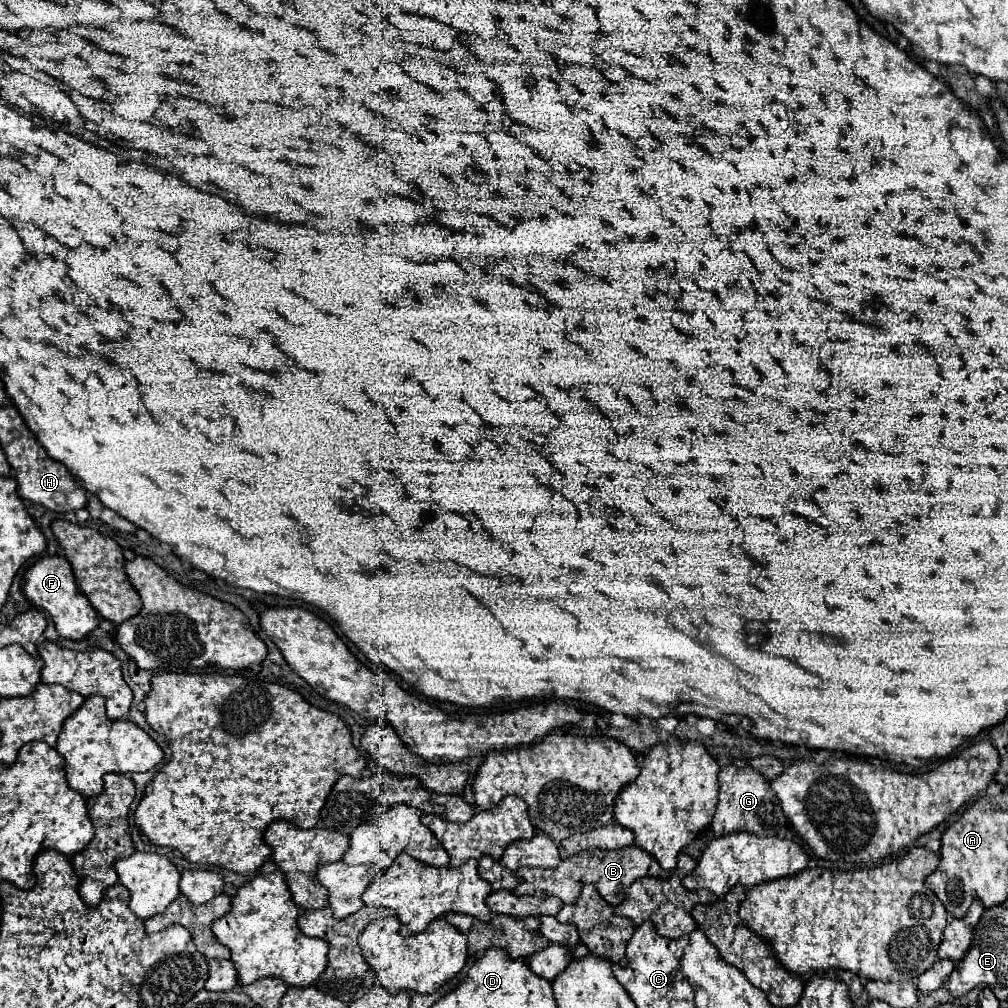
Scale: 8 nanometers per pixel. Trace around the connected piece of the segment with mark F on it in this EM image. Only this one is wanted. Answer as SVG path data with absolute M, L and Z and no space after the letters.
M45 556L45 558L37 560L25 572L25 582L21 586L21 592L25 594L25 598L35 608L47 612L53 618L55 628L57 628L57 632L63 638L79 640L79 638L89 634L99 624L99 614L93 610L89 600L83 596L79 586L75 584L75 576L73 576L71 564L65 558L61 558L61 556Z

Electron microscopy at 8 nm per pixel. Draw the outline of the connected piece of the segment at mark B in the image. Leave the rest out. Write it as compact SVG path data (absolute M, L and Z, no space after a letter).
M627 846L623 850L599 850L599 848L591 848L591 850L583 850L571 858L565 858L557 868L521 868L517 870L517 876L521 878L521 884L513 890L513 894L529 894L529 896L557 896L561 902L571 904L577 900L581 886L591 882L595 884L595 888L599 890L599 894L611 904L619 904L625 890L639 878L645 876L661 876L661 872L665 872L659 862L647 854L645 850L637 848L637 846Z

